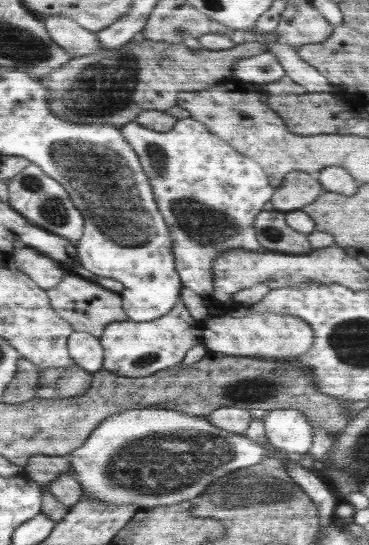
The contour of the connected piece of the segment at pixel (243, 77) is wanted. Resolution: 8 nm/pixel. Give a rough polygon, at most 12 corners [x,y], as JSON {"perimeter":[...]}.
{"perimeter":[[264,52],[235,63],[231,81],[273,83],[285,75],[278,58]]}

